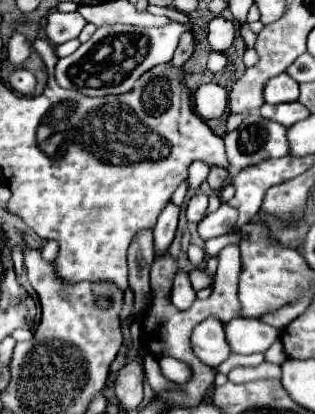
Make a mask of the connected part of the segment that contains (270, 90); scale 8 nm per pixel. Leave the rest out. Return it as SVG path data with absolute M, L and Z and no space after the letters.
M279 74L271 78L263 88L263 98L267 104L295 102L299 98L299 84L291 82L289 74Z

